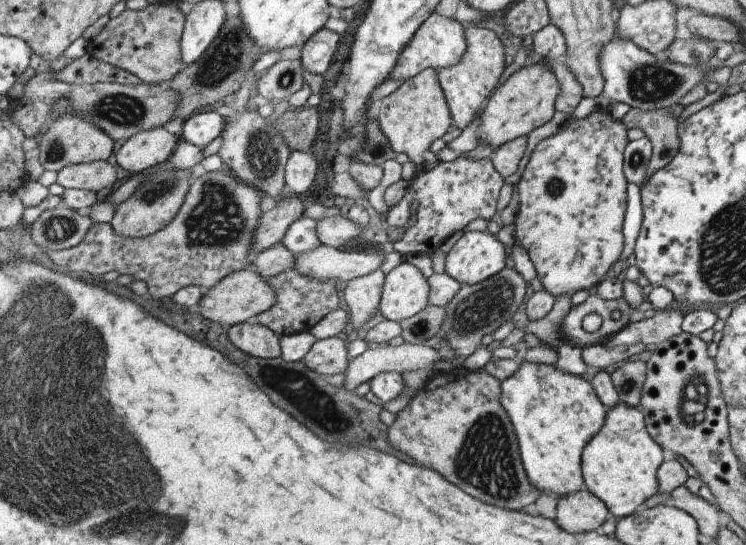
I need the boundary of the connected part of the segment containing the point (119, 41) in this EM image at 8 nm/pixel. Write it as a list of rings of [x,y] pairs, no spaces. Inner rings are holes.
[[[148,4],[143,10],[123,10],[117,18],[111,18],[104,25],[100,33],[88,42],[86,53],[98,61],[102,61],[116,68],[129,72],[141,83],[167,84],[167,80],[175,77],[181,66],[180,37],[186,22],[186,8],[163,6],[163,4]]]

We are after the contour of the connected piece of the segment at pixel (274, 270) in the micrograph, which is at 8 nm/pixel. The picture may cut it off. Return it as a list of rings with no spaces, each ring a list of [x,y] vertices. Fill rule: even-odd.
[[[278,243],[258,252],[255,260],[253,260],[253,268],[255,268],[258,276],[264,280],[269,280],[277,274],[293,269],[294,263],[294,255],[287,251],[282,243]]]

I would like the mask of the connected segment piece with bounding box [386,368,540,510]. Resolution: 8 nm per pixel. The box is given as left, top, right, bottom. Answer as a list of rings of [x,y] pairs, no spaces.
[[[453,368],[449,372],[435,372],[430,380],[414,394],[405,408],[395,414],[395,421],[387,428],[387,441],[395,450],[405,452],[411,460],[421,462],[427,468],[439,472],[451,484],[457,484],[469,496],[509,510],[521,510],[527,504],[535,502],[537,494],[527,481],[521,468],[517,440],[511,428],[507,412],[500,404],[499,380],[481,370],[467,371],[463,368]]]

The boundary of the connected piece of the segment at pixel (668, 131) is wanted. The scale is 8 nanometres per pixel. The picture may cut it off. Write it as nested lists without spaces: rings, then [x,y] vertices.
[[[637,108],[630,110],[620,119],[627,129],[639,128],[645,133],[652,147],[650,162],[647,166],[646,176],[641,187],[644,187],[648,176],[663,168],[671,161],[679,147],[677,137],[677,120],[672,116],[672,108],[643,111]]]

